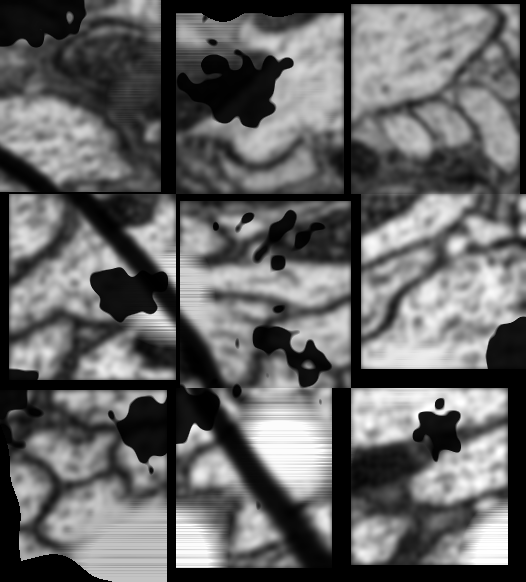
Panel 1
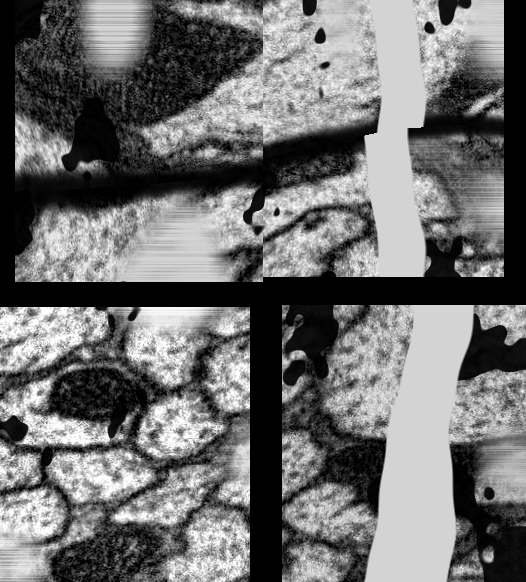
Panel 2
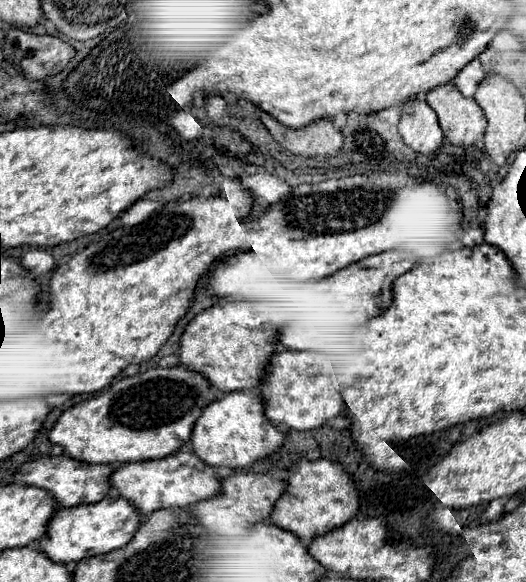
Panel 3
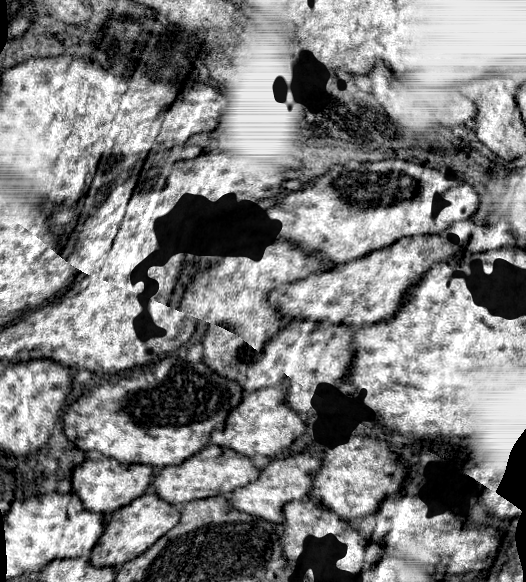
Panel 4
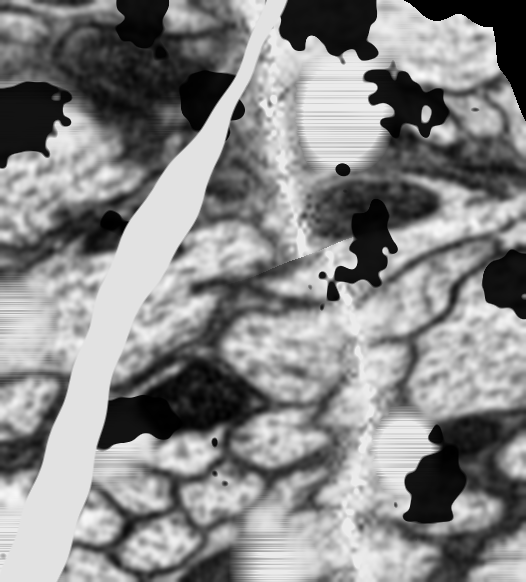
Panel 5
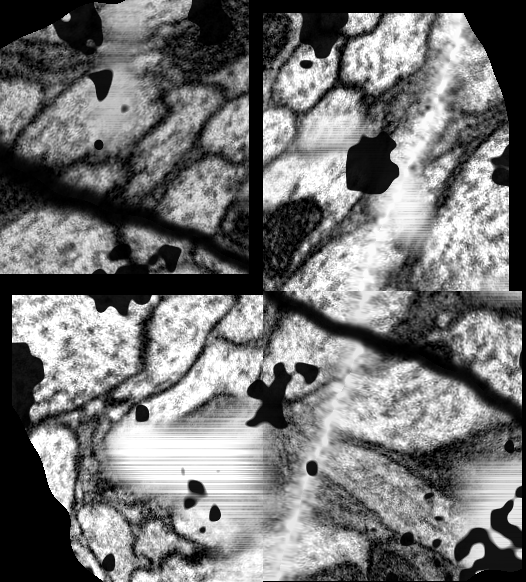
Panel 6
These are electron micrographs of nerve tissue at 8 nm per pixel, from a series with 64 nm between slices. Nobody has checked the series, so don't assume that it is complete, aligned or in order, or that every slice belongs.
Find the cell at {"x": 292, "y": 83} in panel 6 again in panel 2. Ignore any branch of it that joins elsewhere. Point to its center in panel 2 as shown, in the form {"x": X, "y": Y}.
{"x": 37, "y": 515}

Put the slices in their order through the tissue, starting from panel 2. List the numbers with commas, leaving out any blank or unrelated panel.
2, 3, 1, 5, 4, 6

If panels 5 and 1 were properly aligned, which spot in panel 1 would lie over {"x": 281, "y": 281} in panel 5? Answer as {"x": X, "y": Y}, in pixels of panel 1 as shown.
{"x": 218, "y": 273}

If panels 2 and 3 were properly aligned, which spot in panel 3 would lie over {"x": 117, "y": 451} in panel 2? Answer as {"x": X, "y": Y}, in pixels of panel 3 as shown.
{"x": 169, "y": 458}

